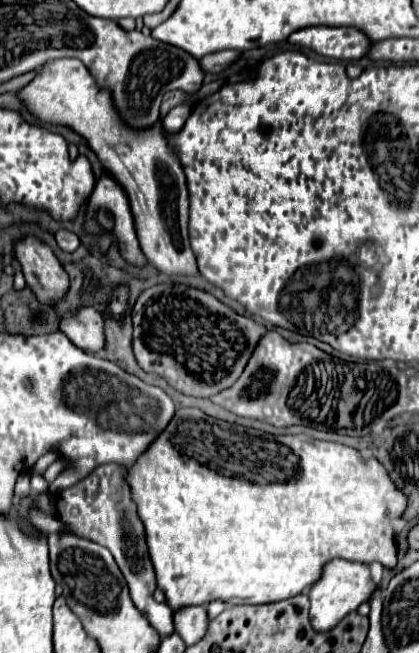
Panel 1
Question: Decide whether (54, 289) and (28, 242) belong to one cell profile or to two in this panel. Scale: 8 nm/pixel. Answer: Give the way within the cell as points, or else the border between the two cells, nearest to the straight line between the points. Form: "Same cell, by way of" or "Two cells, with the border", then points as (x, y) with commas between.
Same cell, by way of (52, 277), (41, 250)

